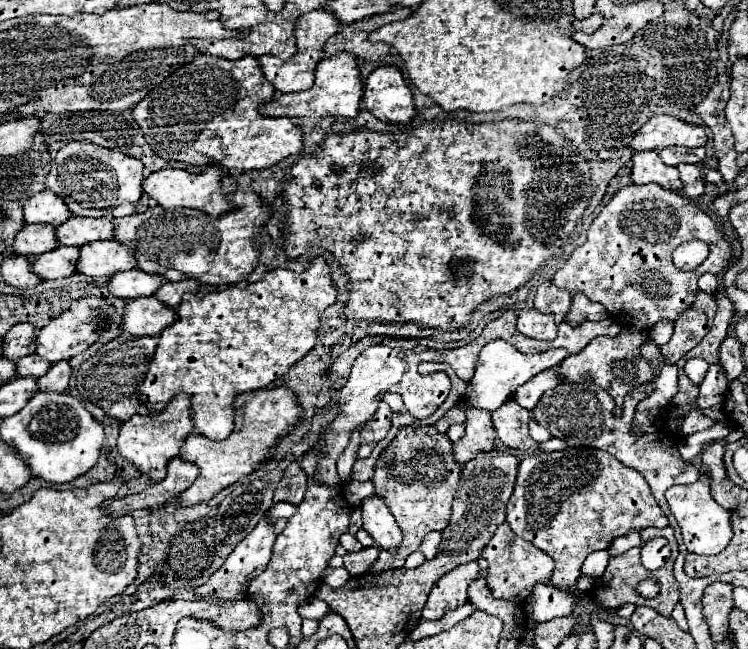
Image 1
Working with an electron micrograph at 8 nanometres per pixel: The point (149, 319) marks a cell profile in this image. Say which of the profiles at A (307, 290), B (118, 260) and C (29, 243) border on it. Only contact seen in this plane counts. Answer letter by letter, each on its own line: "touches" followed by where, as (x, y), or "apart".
A: touches (170, 324)
B: apart
C: apart

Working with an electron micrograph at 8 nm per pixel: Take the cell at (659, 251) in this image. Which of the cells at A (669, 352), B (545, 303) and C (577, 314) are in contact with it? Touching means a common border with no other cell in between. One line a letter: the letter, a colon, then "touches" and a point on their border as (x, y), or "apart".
A: touches (687, 308)
B: touches (561, 287)
C: touches (594, 301)

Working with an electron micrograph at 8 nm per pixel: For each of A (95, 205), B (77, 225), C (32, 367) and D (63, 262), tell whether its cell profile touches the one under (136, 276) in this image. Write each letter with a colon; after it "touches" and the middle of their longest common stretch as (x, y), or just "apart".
A: apart
B: apart
C: apart
D: apart

